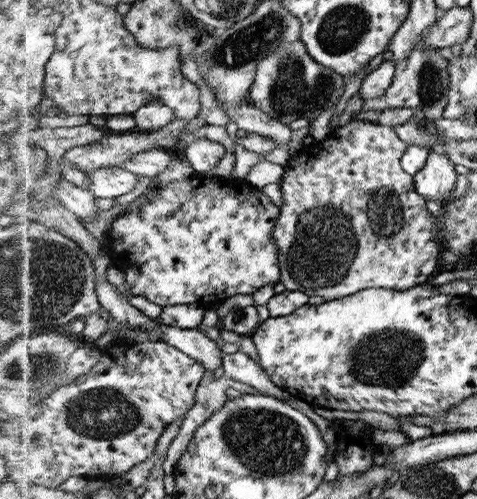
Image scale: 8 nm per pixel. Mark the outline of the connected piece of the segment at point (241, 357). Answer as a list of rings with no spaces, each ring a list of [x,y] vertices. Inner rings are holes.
[[[238,351],[234,354],[224,354],[224,371],[230,379],[252,386],[269,396],[291,400],[297,398],[275,386],[269,380],[269,372],[247,353]]]

